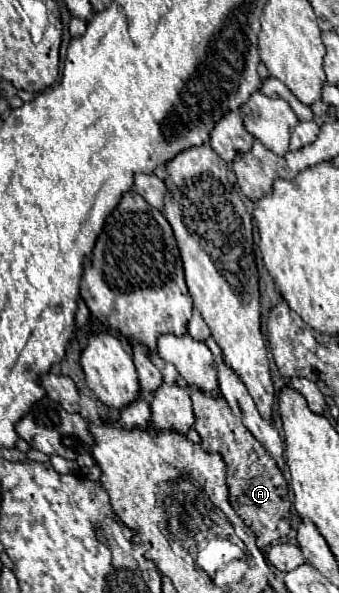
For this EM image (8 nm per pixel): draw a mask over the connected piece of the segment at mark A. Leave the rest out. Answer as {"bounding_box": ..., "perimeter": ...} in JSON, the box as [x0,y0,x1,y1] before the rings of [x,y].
{"bounding_box":[190,389,290,551],"perimeter":[[[190,389],[192,409],[196,417],[194,429],[202,439],[202,449],[206,453],[218,453],[226,463],[226,487],[228,501],[234,511],[244,519],[244,523],[254,531],[256,545],[264,551],[268,545],[280,541],[290,533],[290,499],[288,485],[282,471],[276,467],[274,459],[256,443],[252,433],[232,415],[224,397],[210,397],[202,391]]]}

